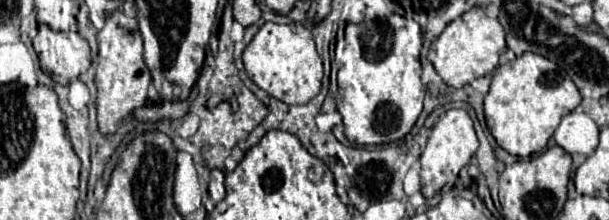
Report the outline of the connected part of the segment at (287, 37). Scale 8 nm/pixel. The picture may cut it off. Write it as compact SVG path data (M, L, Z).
M265 22L243 52L247 76L269 96L285 104L305 104L321 90L323 64L315 50L311 32L303 24L273 24Z

